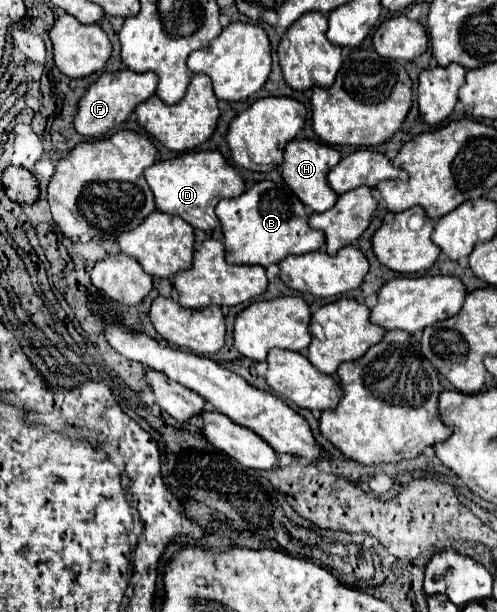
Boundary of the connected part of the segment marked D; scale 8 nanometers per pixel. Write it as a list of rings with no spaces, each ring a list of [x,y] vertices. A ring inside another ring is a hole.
[[[215,150],[187,152],[171,160],[157,162],[145,170],[145,180],[155,194],[155,206],[159,212],[181,216],[187,224],[199,230],[213,230],[219,226],[215,206],[223,198],[239,196],[245,190],[245,182],[239,172]]]

